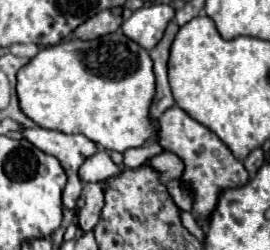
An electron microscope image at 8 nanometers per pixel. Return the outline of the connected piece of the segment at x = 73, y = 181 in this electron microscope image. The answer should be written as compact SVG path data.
M70 175L68 177L68 183L62 191L62 203L66 209L74 209L76 207L76 199L80 197L80 191L82 191L82 183L78 179L78 175Z

